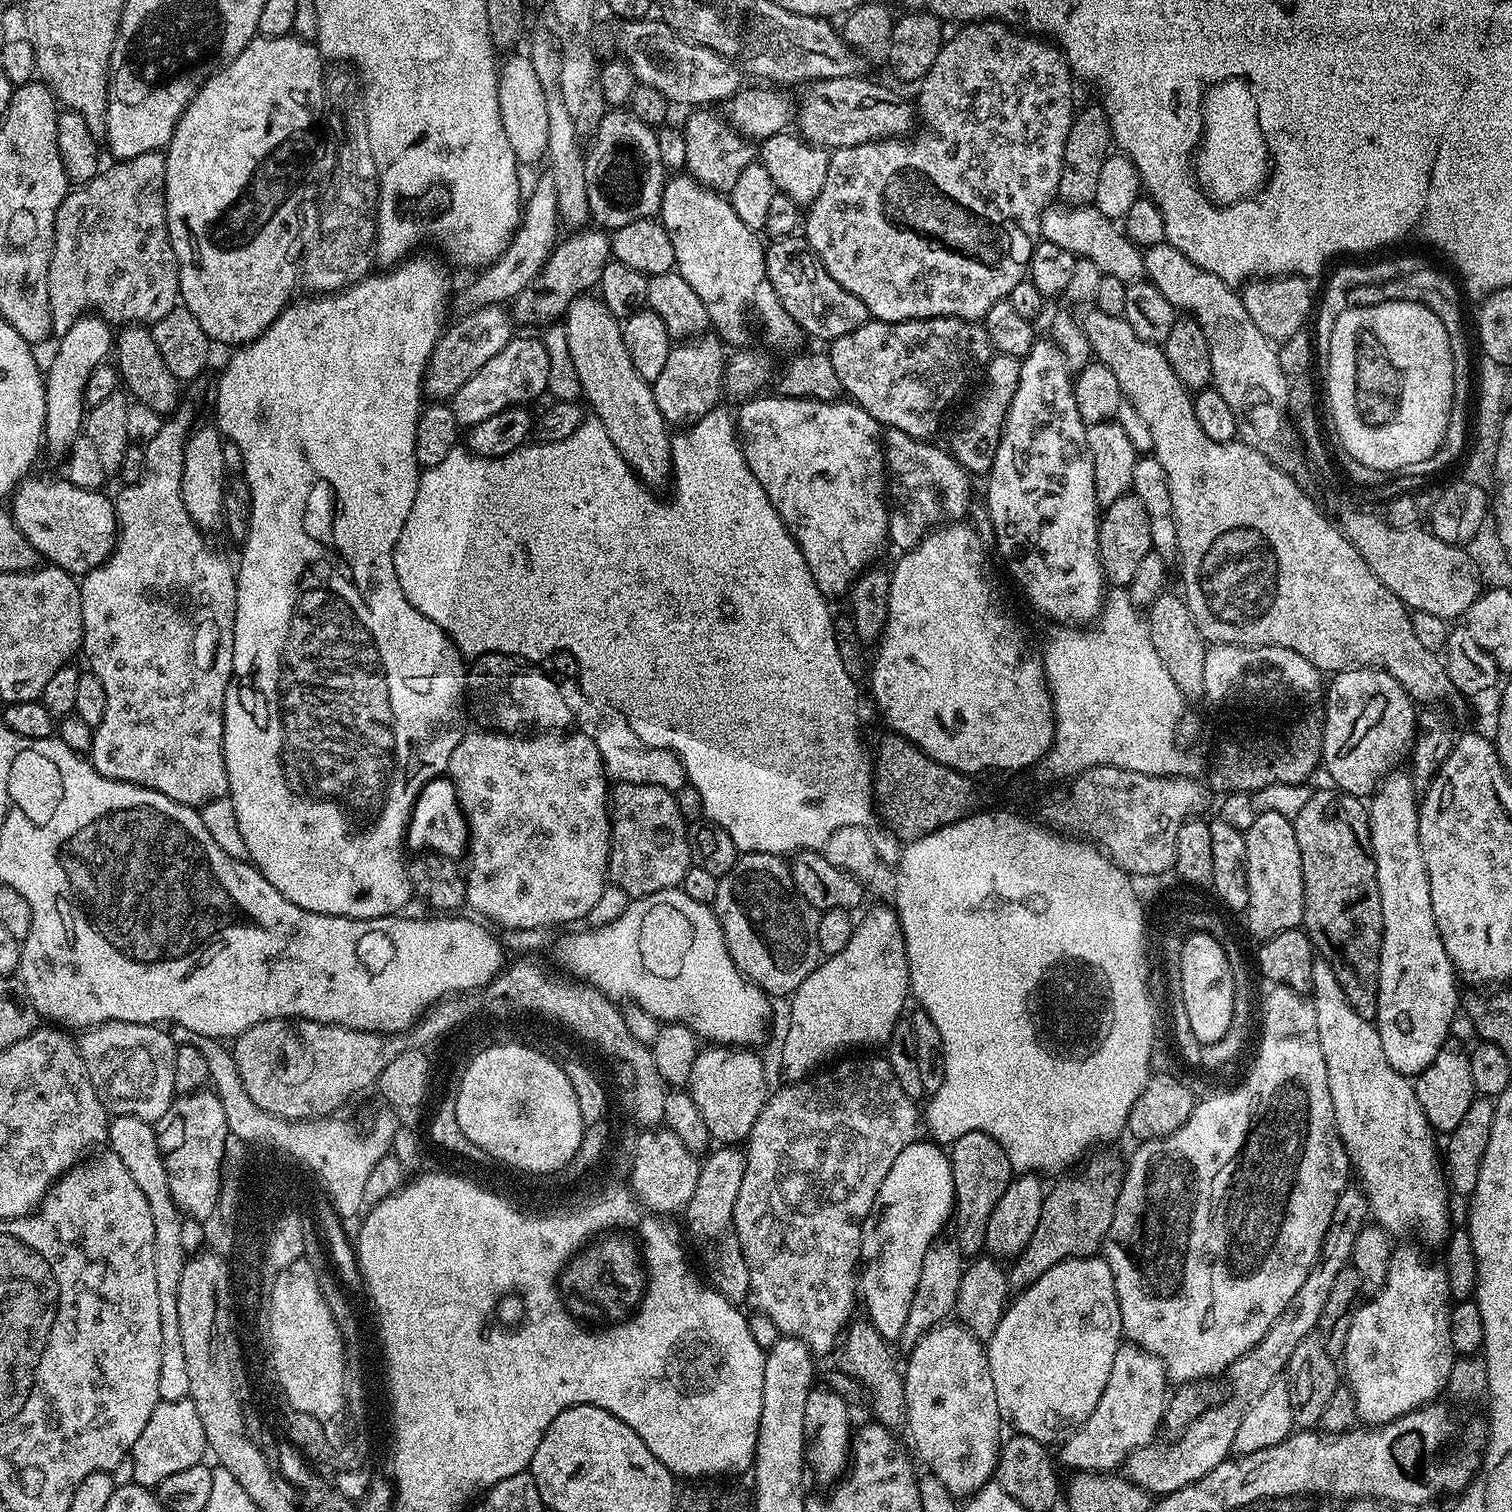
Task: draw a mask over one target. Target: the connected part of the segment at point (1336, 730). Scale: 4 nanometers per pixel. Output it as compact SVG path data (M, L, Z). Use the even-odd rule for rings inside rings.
M1349 668L1347 672L1337 672L1331 677L1332 685L1328 688L1328 701L1324 704L1324 716L1322 715L1322 768L1328 771L1328 776L1333 785L1339 791L1349 792L1351 796L1361 798L1371 797L1376 791L1377 784L1397 767L1400 759L1409 755L1412 747L1412 739L1416 737L1416 717L1418 715L1417 705L1404 692L1404 687L1399 684L1393 676L1385 672L1379 672L1377 668Z

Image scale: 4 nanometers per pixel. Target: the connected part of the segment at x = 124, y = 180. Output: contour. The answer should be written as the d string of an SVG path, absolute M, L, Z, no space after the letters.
M147 152L138 154L138 158L130 158L119 162L109 163L90 182L73 187L68 196L58 206L56 215L56 233L52 243L52 257L48 267L48 289L50 290L50 322L52 336L58 338L74 326L74 322L85 314L95 314L108 321L113 326L125 324L142 324L151 326L170 314L172 308L177 307L180 300L180 279L178 278L178 262L174 258L174 246L170 242L168 223L166 222L166 162L165 153Z

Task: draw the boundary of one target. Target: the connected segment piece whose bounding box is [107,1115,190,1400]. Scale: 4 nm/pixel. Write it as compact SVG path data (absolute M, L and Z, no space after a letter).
M128 1115L115 1116L109 1121L107 1143L145 1195L146 1202L150 1202L154 1221L154 1279L158 1285L158 1315L162 1318L162 1367L158 1373L158 1394L161 1400L186 1400L189 1399L190 1383L185 1351L182 1350L181 1327L178 1326L178 1286L186 1261L180 1231L184 1221L182 1213L170 1194L164 1158L151 1123Z

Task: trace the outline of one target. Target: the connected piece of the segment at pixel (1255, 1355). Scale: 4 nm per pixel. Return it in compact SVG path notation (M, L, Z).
M1345 1186L1338 1194L1338 1202L1334 1202L1334 1214L1330 1214L1326 1238L1314 1266L1310 1266L1310 1274L1306 1274L1306 1282L1302 1282L1298 1294L1290 1298L1290 1306L1286 1306L1286 1310L1278 1314L1278 1319L1275 1320L1274 1326L1270 1326L1266 1338L1262 1338L1262 1342L1258 1342L1254 1350L1242 1354L1242 1358L1238 1358L1228 1367L1228 1397L1213 1408L1212 1405L1205 1407L1199 1418L1175 1437L1176 1444L1153 1442L1147 1448L1139 1448L1137 1452L1129 1454L1126 1461L1127 1479L1149 1494L1155 1494L1157 1497L1168 1496L1174 1490L1182 1490L1182 1486L1198 1482L1206 1474L1210 1474L1214 1466L1233 1455L1232 1443L1238 1425L1242 1422L1242 1414L1246 1414L1258 1394L1266 1394L1272 1383L1281 1379L1290 1362L1290 1354L1294 1354L1298 1342L1302 1342L1302 1338L1313 1335L1319 1329L1322 1310L1326 1307L1330 1289L1333 1288L1339 1272L1349 1267L1354 1238L1358 1238L1369 1216L1368 1199L1363 1188Z

